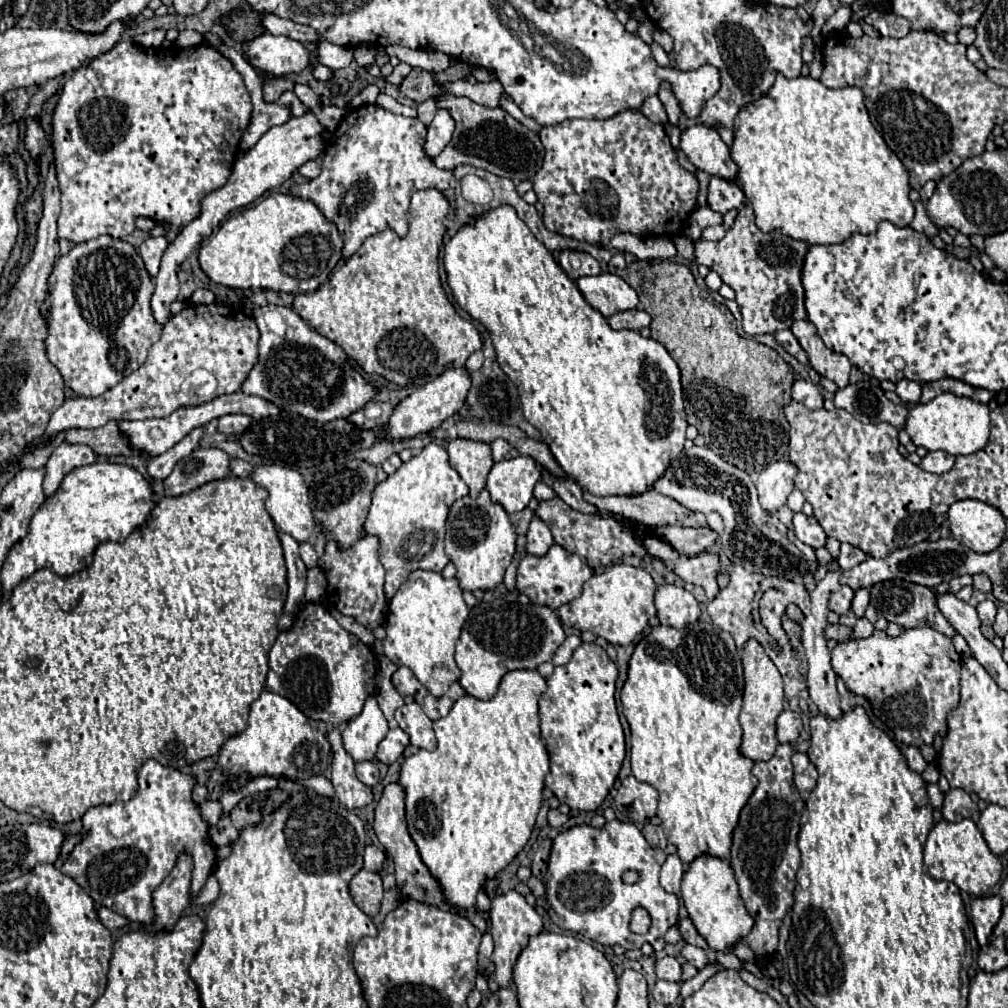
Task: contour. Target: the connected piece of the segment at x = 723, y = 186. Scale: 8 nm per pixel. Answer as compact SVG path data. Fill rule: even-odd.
M712 176L708 186L707 203L712 210L726 214L732 208L740 208L744 204L744 192L736 180L724 180Z

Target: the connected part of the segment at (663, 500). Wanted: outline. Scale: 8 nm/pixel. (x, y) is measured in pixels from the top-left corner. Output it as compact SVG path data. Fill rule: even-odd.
M654 490L644 492L642 496L590 496L584 492L586 500L590 504L606 510L606 512L618 512L622 516L630 516L632 520L638 520L642 524L654 524L654 526L702 526L706 524L706 516L702 512L690 512L674 498L668 498L664 494L658 494Z

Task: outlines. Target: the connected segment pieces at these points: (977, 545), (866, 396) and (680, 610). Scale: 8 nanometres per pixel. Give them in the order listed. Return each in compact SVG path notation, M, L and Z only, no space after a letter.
M980 500L954 502L948 510L948 522L952 538L980 554L998 548L1006 532L1000 510Z
M866 378L862 382L848 384L846 388L838 388L834 392L834 406L848 410L864 424L888 422L900 430L906 420L906 408L890 402L878 384L880 382L874 378Z
M662 584L656 588L654 606L658 610L660 624L668 624L672 628L684 628L700 616L700 606L692 592L672 584Z

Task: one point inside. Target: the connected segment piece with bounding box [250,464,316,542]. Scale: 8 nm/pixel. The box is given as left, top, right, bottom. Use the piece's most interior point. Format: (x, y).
(287, 503)

